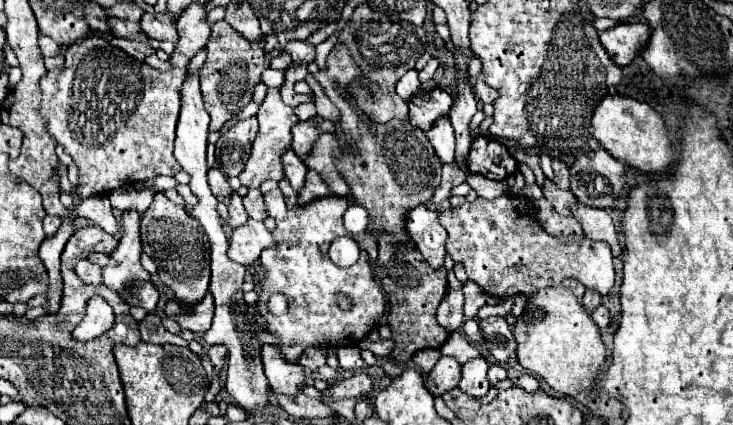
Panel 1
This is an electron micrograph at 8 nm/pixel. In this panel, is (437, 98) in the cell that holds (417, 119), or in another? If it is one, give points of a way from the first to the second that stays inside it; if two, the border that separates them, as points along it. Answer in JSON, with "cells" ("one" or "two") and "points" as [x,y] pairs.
{"cells":"one","points":[[419,119],[443,104]]}

